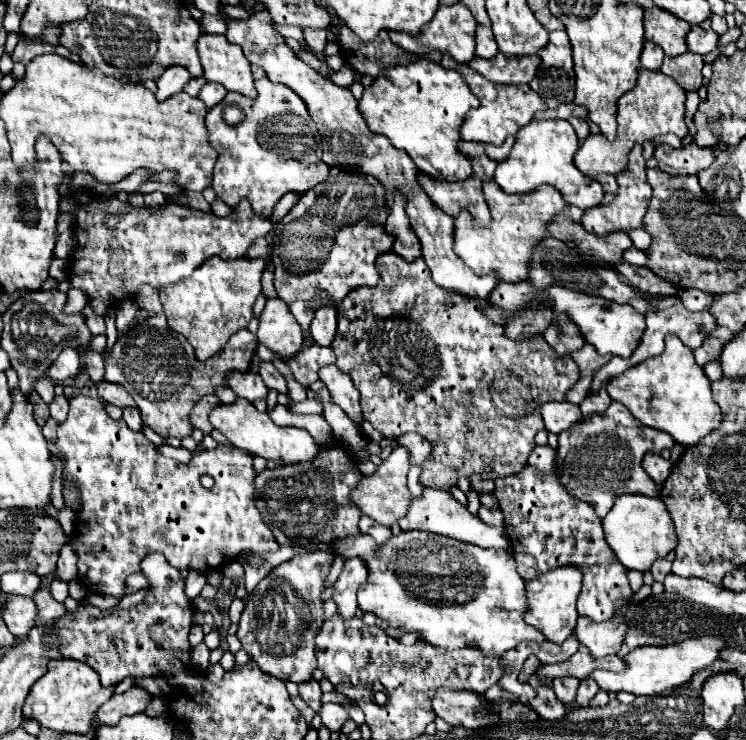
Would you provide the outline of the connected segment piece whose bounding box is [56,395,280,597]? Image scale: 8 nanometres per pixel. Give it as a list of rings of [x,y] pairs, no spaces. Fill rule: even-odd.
[[[76,395],[70,399],[68,419],[58,427],[56,447],[66,457],[64,475],[74,481],[82,493],[72,545],[78,551],[78,581],[92,593],[122,597],[126,593],[128,575],[140,573],[140,561],[150,553],[162,553],[180,573],[208,573],[222,569],[224,563],[236,561],[240,553],[276,553],[280,549],[280,543],[256,507],[254,457],[240,453],[240,449],[230,443],[218,445],[216,449],[196,449],[192,461],[184,465],[164,457],[154,443],[146,443],[146,437],[140,431],[132,431],[124,419],[114,421],[100,399]],[[202,475],[214,479],[212,489],[200,485]]]

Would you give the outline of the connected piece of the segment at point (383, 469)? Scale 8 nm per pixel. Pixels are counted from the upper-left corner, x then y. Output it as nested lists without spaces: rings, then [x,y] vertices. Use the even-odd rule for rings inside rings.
[[[400,445],[392,449],[390,457],[382,461],[382,465],[376,467],[376,473],[372,477],[362,477],[360,485],[350,493],[352,503],[356,503],[360,507],[360,511],[368,517],[372,517],[374,521],[382,523],[382,525],[394,525],[400,517],[404,517],[404,513],[408,511],[410,503],[412,503],[412,493],[406,487],[406,475],[410,471],[412,463],[410,463],[410,453],[408,449],[402,449]]]

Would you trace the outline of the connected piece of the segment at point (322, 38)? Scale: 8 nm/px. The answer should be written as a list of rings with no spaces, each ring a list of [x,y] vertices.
[[[304,29],[304,39],[310,45],[310,49],[318,55],[324,55],[324,47],[326,47],[326,31],[314,31],[314,29]]]

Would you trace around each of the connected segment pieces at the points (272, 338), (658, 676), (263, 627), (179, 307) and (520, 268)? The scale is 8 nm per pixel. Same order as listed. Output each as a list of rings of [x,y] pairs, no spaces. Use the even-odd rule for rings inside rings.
[[[280,297],[266,301],[256,337],[268,349],[284,357],[294,355],[302,345],[302,329],[290,313],[290,307],[280,301]]]
[[[704,635],[704,637],[690,637],[682,643],[666,645],[666,647],[640,647],[630,651],[624,659],[628,667],[622,673],[610,671],[596,671],[590,677],[600,685],[604,691],[630,691],[634,695],[656,695],[670,687],[682,687],[692,681],[694,673],[710,667],[716,659],[720,659],[720,651],[726,649],[728,643],[722,635]]]
[[[328,549],[300,553],[294,559],[274,567],[250,595],[236,635],[250,659],[256,661],[256,665],[260,665],[260,669],[268,675],[276,675],[286,683],[304,683],[312,679],[316,669],[314,639],[324,623],[322,591],[332,561],[334,557]]]
[[[210,257],[200,265],[200,269],[196,269],[196,273],[192,273],[192,277],[160,291],[168,325],[190,341],[198,361],[206,361],[216,355],[236,331],[248,327],[254,317],[252,309],[256,297],[262,293],[262,269],[264,259],[240,257],[236,261],[224,261],[222,257]]]
[[[494,181],[484,183],[484,199],[494,221],[488,227],[478,227],[466,211],[460,213],[454,221],[456,255],[480,277],[484,273],[496,273],[498,281],[522,283],[528,279],[528,269],[532,269],[532,253],[536,245],[540,245],[540,241],[548,235],[552,219],[560,213],[560,209],[568,207],[568,203],[560,197],[558,189],[552,189],[550,185],[540,185],[540,189],[536,189],[536,193],[528,193],[528,197],[512,197]]]

